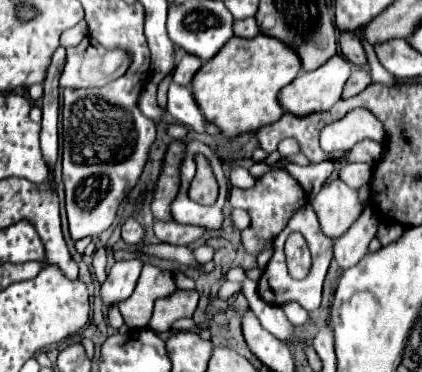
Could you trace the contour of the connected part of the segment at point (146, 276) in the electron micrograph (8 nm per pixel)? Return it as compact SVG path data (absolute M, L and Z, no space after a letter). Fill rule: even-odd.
M145 264L133 294L127 300L119 302L119 310L125 318L125 324L129 328L147 328L151 320L153 302L161 296L171 294L173 290L175 290L175 282L171 272Z

